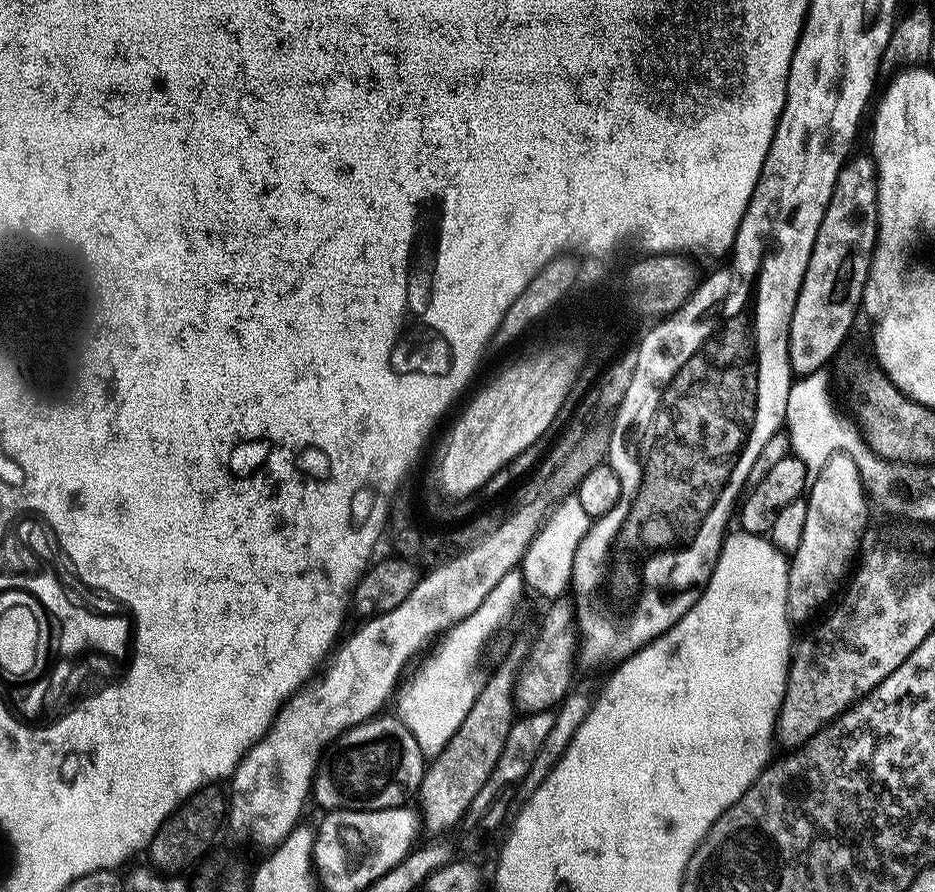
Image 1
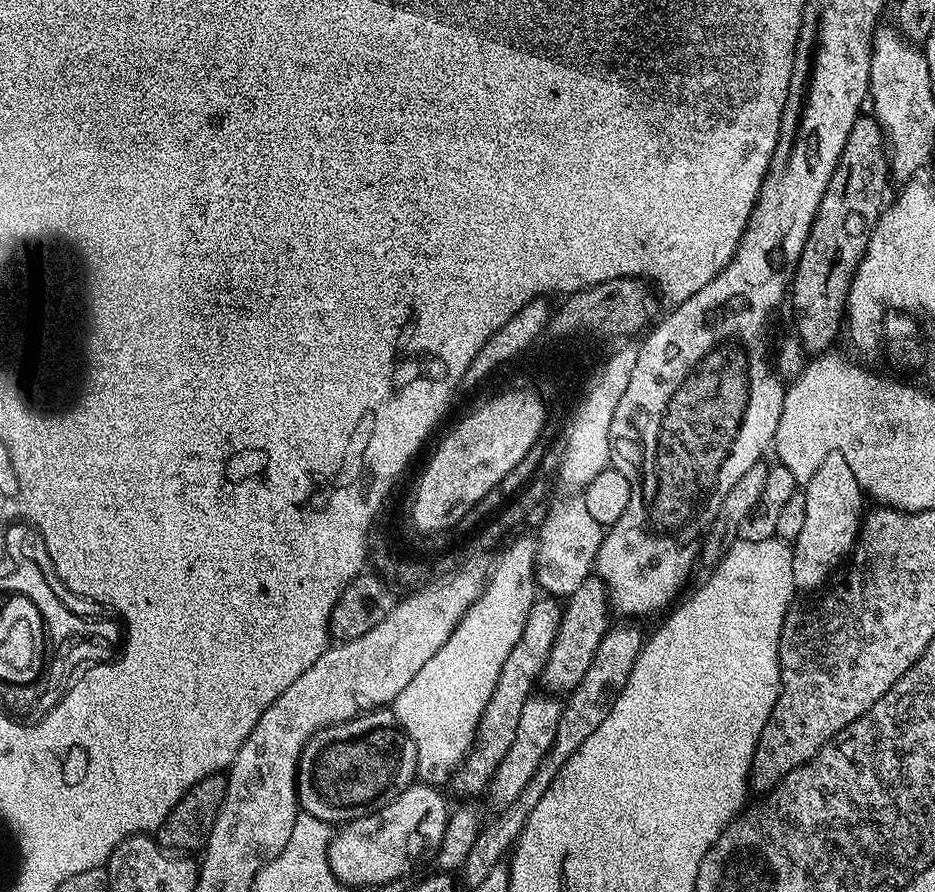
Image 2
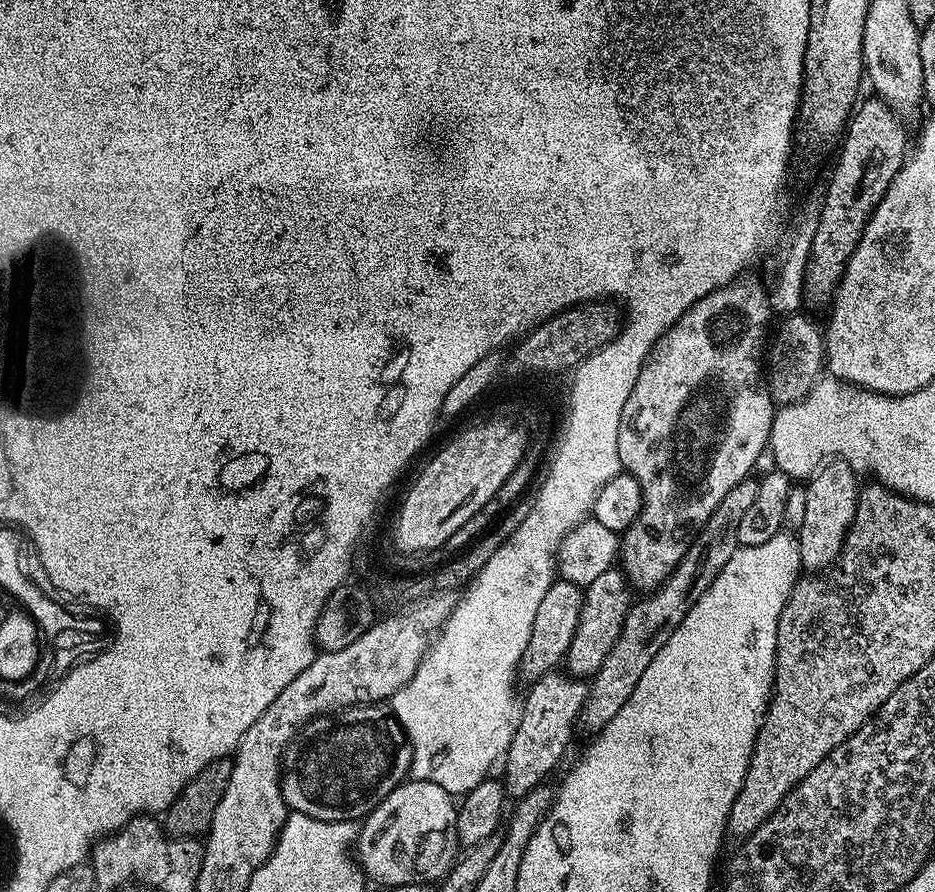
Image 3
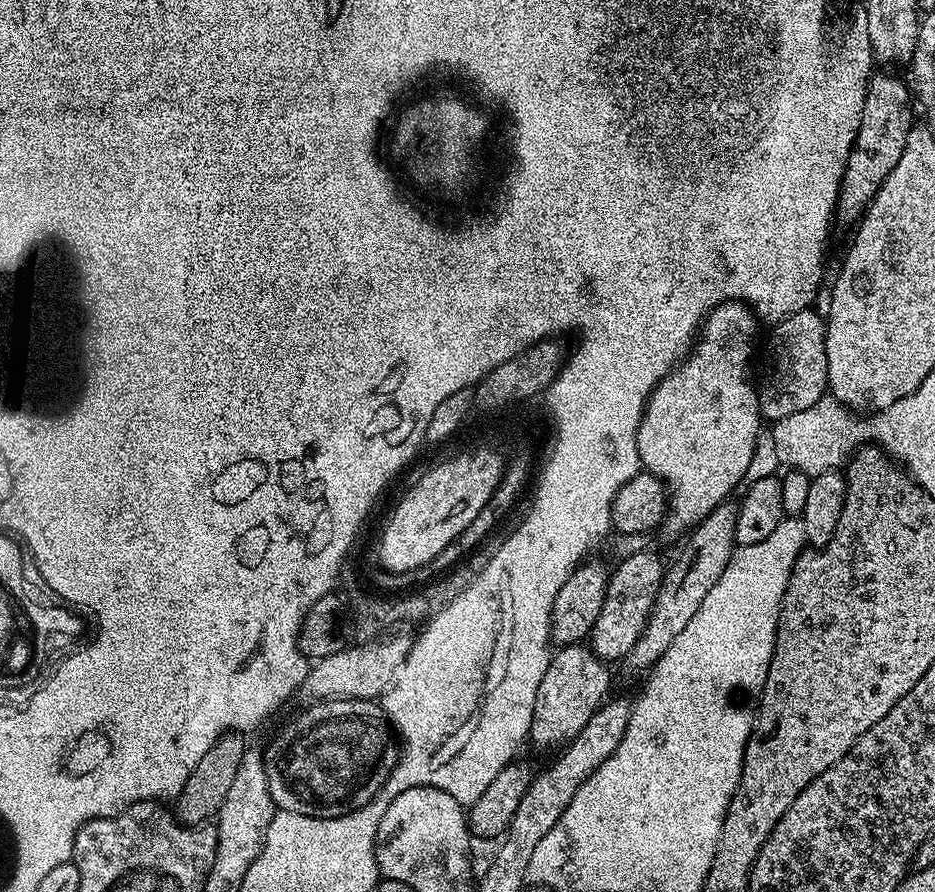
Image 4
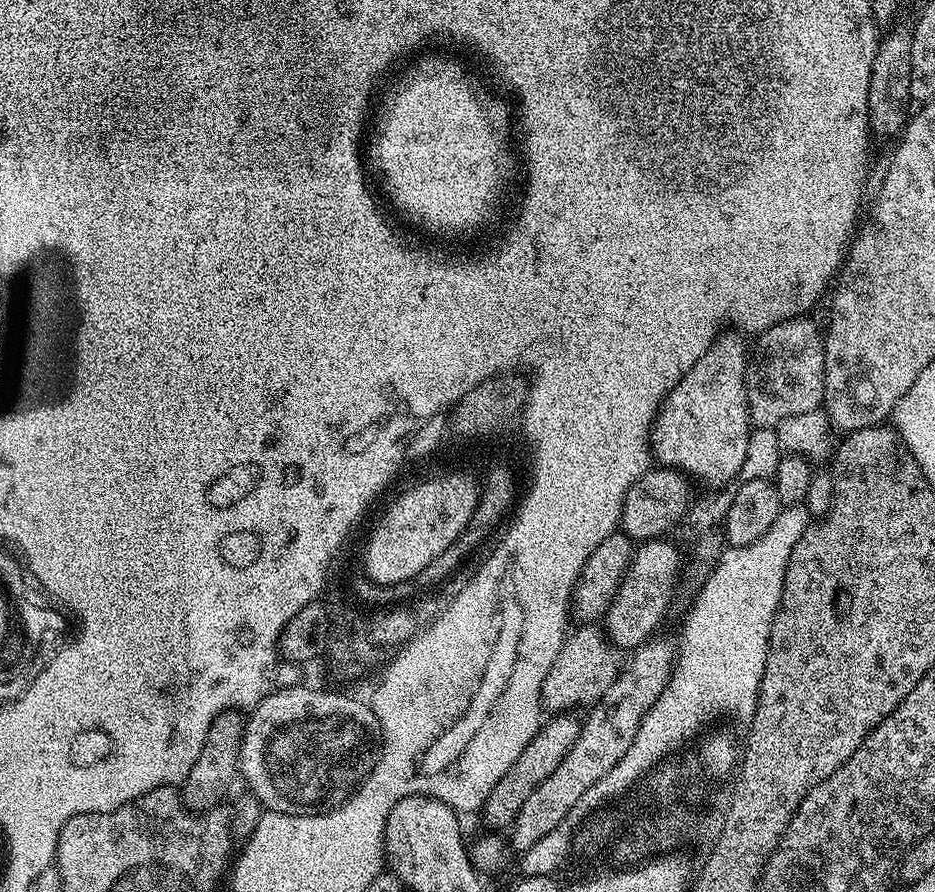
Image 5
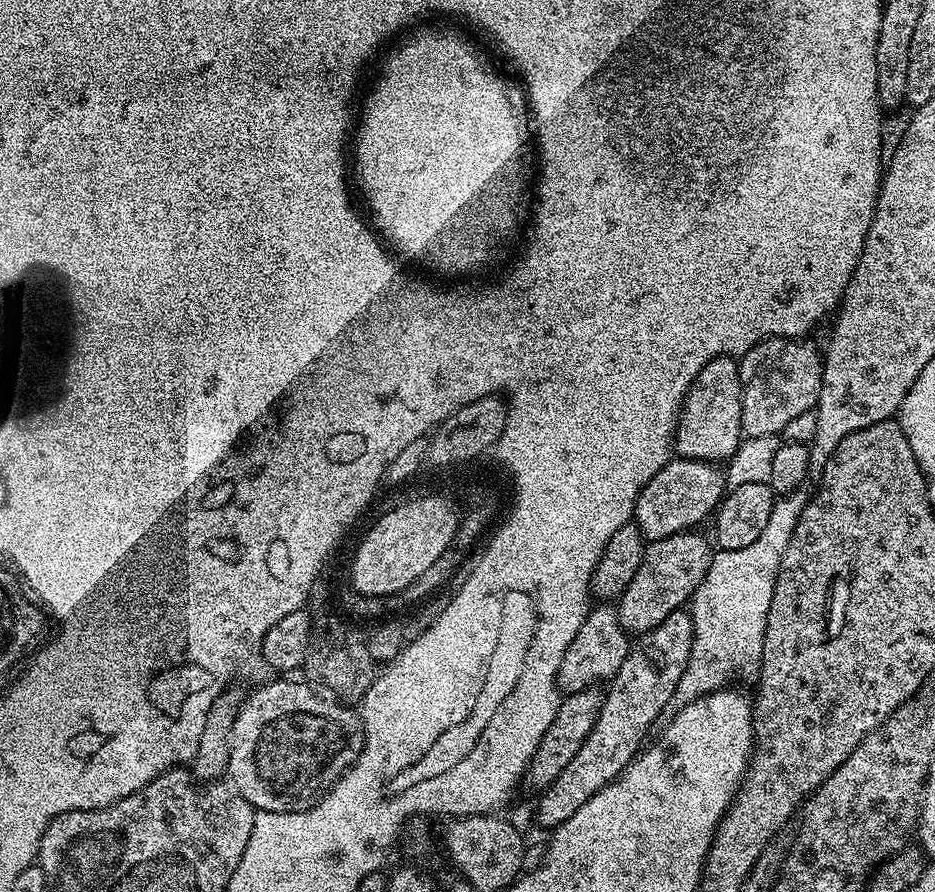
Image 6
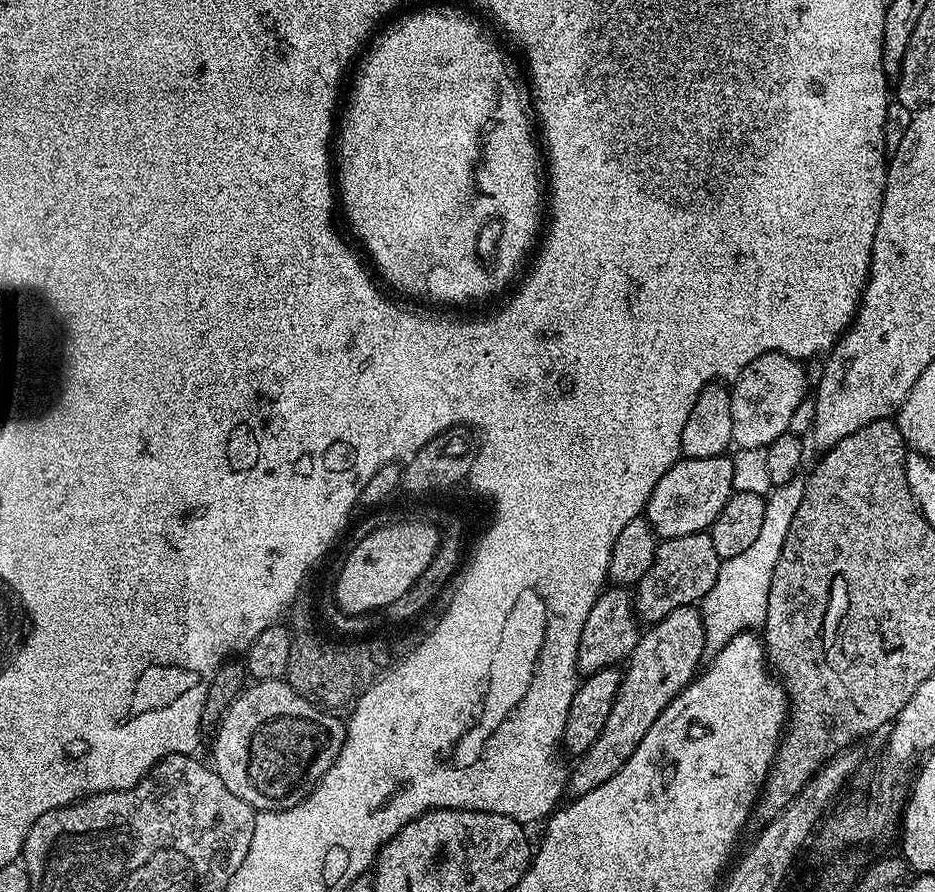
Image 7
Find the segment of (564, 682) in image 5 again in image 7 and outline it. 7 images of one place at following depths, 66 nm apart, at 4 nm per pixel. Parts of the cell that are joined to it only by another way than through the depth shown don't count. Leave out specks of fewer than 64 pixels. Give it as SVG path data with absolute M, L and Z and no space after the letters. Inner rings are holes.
M624 586L605 587L594 602L590 614L586 614L586 626L582 626L582 638L578 642L577 669L587 674L627 661L634 646L638 646L641 635L642 628L634 611L633 593Z

